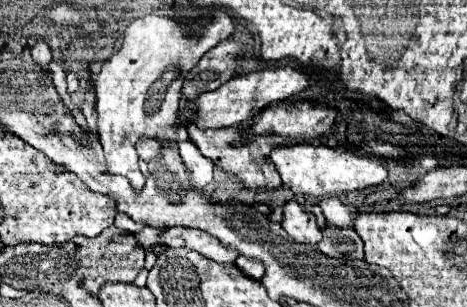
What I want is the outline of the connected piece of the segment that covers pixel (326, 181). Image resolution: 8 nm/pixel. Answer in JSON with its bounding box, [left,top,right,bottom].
[267,143,387,197]

